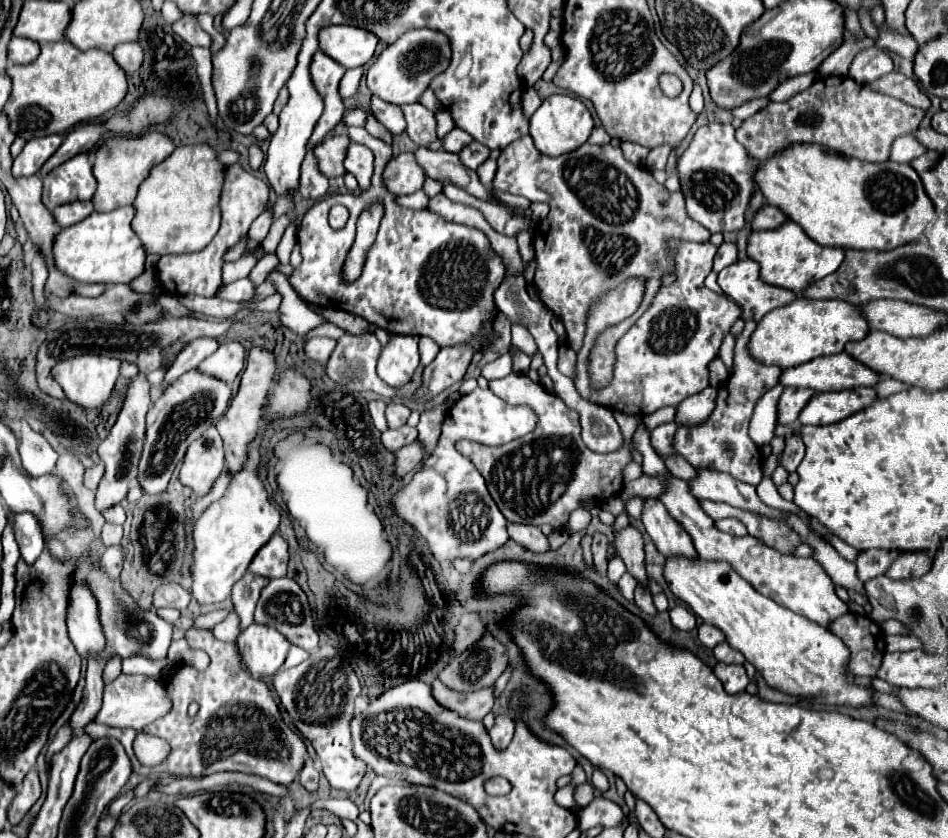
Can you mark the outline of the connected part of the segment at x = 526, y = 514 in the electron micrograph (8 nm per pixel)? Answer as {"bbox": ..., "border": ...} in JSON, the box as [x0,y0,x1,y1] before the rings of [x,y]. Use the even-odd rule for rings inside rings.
{"bbox":[456,373,642,529],"border":[[[518,373],[500,381],[490,381],[490,389],[510,405],[532,405],[538,415],[538,427],[530,435],[500,447],[480,445],[468,439],[456,441],[456,451],[460,451],[476,465],[488,485],[492,499],[508,521],[530,523],[538,527],[548,523],[554,529],[562,529],[568,523],[568,515],[580,507],[582,499],[608,499],[616,495],[618,489],[622,489],[622,469],[628,461],[632,461],[632,429],[636,429],[636,421],[642,417],[614,411],[624,445],[612,453],[594,453],[580,437],[578,411],[568,409],[564,401],[558,395],[546,391],[542,383],[532,381],[524,373]]]}

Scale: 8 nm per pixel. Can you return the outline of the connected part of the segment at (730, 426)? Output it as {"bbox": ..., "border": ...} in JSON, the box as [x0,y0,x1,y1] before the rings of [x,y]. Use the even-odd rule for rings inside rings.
{"bbox":[672,319,782,485],"border":[[[748,319],[742,333],[736,337],[734,345],[734,365],[732,365],[732,375],[724,381],[726,385],[718,389],[716,397],[716,407],[712,415],[698,425],[678,425],[676,435],[672,441],[672,447],[676,453],[680,453],[692,467],[708,467],[716,471],[730,473],[734,479],[758,485],[762,479],[760,463],[762,455],[754,441],[748,437],[748,423],[754,411],[756,401],[774,385],[778,385],[778,379],[782,375],[780,367],[766,367],[766,365],[756,365],[752,357],[748,357],[748,339],[752,331],[756,329],[756,321]],[[772,385],[772,387],[770,387]]]}

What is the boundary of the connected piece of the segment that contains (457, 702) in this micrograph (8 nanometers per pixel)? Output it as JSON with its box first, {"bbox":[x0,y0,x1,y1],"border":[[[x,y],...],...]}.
{"bbox":[432,679,494,721],"border":[[[438,679],[432,683],[432,697],[444,709],[450,709],[460,717],[472,721],[482,721],[482,717],[488,715],[494,705],[492,689],[482,689],[480,693],[452,693],[444,689],[444,685]]]}

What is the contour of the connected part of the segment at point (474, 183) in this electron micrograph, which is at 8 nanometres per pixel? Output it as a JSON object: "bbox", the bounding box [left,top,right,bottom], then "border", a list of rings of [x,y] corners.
{"bbox":[414,147,492,199],"border":[[[420,147],[418,151],[414,151],[414,157],[426,177],[436,179],[442,185],[448,185],[448,183],[458,185],[478,199],[492,199],[490,191],[484,185],[480,185],[472,169],[460,163],[458,155],[446,153],[446,151],[430,151],[428,147]]]}

